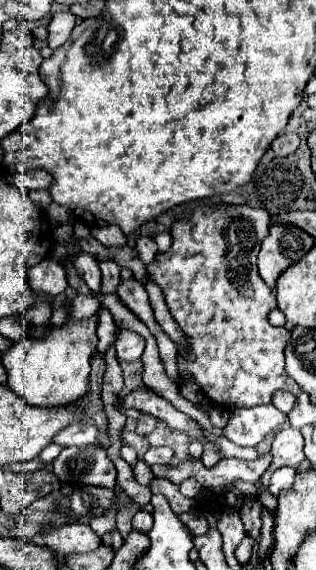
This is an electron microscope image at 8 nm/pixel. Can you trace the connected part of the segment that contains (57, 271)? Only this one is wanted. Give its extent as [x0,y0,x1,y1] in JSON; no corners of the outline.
[30,260,66,296]

